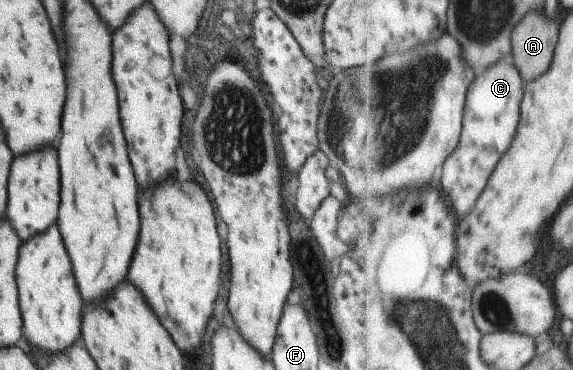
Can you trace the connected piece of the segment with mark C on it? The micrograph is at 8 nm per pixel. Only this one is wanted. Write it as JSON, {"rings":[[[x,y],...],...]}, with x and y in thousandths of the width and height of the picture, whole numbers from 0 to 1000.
{"rings":[[[894,151],[832,195],[831,219],[818,246],[813,278],[803,395],[773,446],[768,495],[768,508],[778,519],[789,565],[796,565],[796,576],[806,586],[824,576],[831,543],[855,495],[855,473],[862,473],[873,424],[894,392],[908,332],[908,284],[914,268],[916,230],[914,208],[899,181]]]}

